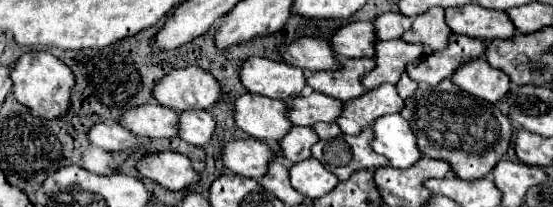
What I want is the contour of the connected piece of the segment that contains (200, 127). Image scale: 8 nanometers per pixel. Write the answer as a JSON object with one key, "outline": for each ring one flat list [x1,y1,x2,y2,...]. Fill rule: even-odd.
{"outline":[[190,110,190,112,178,112,180,126,178,126,178,138,182,138,188,144,202,146,210,140,214,132,214,120,206,110]]}

